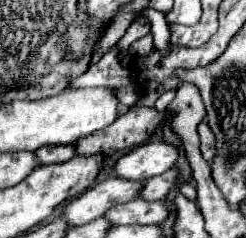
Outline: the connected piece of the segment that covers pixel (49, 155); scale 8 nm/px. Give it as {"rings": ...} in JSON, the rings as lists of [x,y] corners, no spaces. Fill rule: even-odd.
{"rings":[[[55,144],[55,146],[43,146],[35,154],[41,160],[41,164],[57,164],[57,162],[71,160],[77,152],[73,144]]]}

